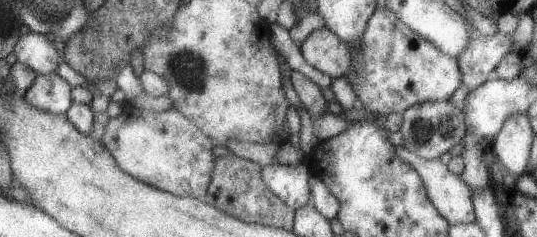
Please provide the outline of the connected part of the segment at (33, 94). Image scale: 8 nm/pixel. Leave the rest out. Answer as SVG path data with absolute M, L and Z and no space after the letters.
M58 74L38 75L32 87L24 93L24 99L36 109L65 115L73 104L71 88Z

